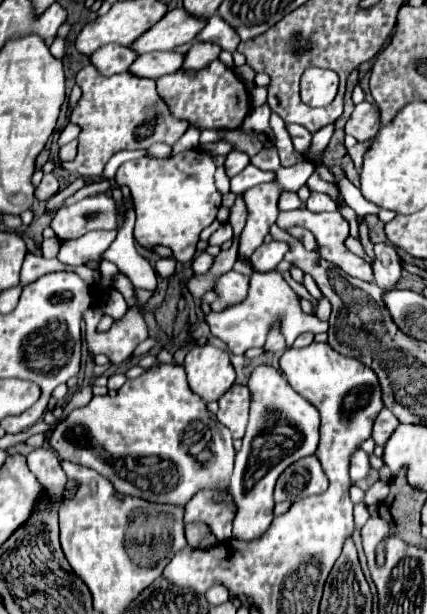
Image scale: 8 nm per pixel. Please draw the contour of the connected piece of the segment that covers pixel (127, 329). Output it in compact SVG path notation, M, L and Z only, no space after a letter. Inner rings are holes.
M136 290L140 304L130 308L122 320L116 320L108 332L98 334L96 326L102 318L102 312L96 308L88 308L82 314L86 324L86 340L88 348L94 354L106 354L111 363L119 364L129 359L135 348L148 336L148 326L144 322L144 307L152 296L152 292Z

